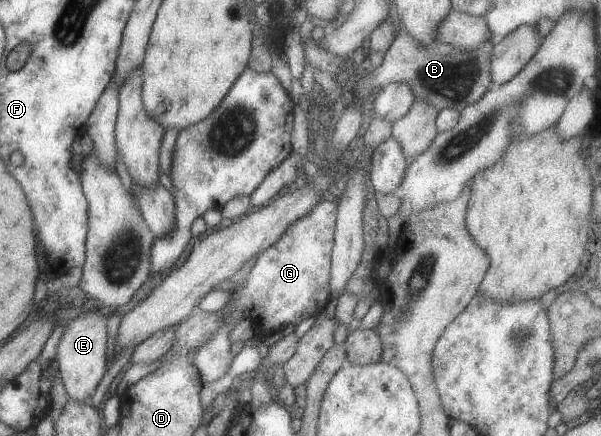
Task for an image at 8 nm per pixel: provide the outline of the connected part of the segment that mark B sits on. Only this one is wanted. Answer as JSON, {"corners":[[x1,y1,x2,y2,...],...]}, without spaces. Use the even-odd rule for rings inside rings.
{"corners":[[400,20,398,34,394,38,392,46,388,48,388,52,384,54,384,62,372,74,361,74,359,76,361,86,359,90,354,92,354,97,362,98,362,101,364,101,366,98,372,96,369,91,370,89,382,88,382,86,386,86,389,83,406,82,412,88,416,100,426,100,428,104,432,104,439,112,446,108,454,108,454,110,462,111,466,106,480,100,489,89,492,89,490,56,492,56,492,48,495,46,496,41,497,39,492,36,482,46,478,46,474,50,462,50,462,48,456,48,440,41,430,42,430,44,423,47,422,42,414,42,414,38,410,38,410,34,406,34,406,28,402,26]]}

